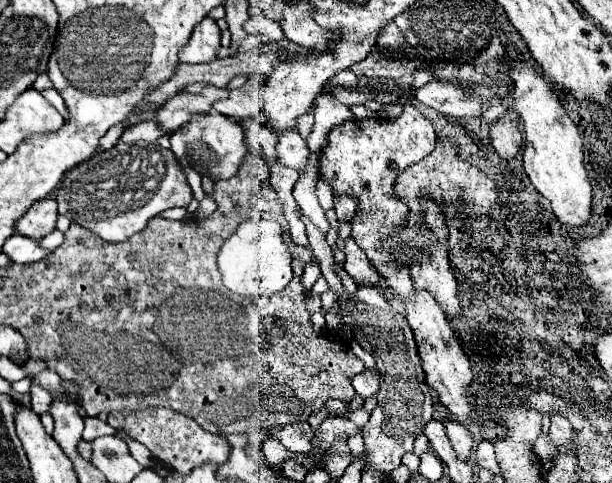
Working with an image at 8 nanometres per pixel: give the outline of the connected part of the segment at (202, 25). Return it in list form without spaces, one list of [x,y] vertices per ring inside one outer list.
[[[206,17],[194,27],[190,43],[180,51],[180,61],[188,65],[208,63],[218,59],[218,51],[220,51],[220,29],[210,17]]]

